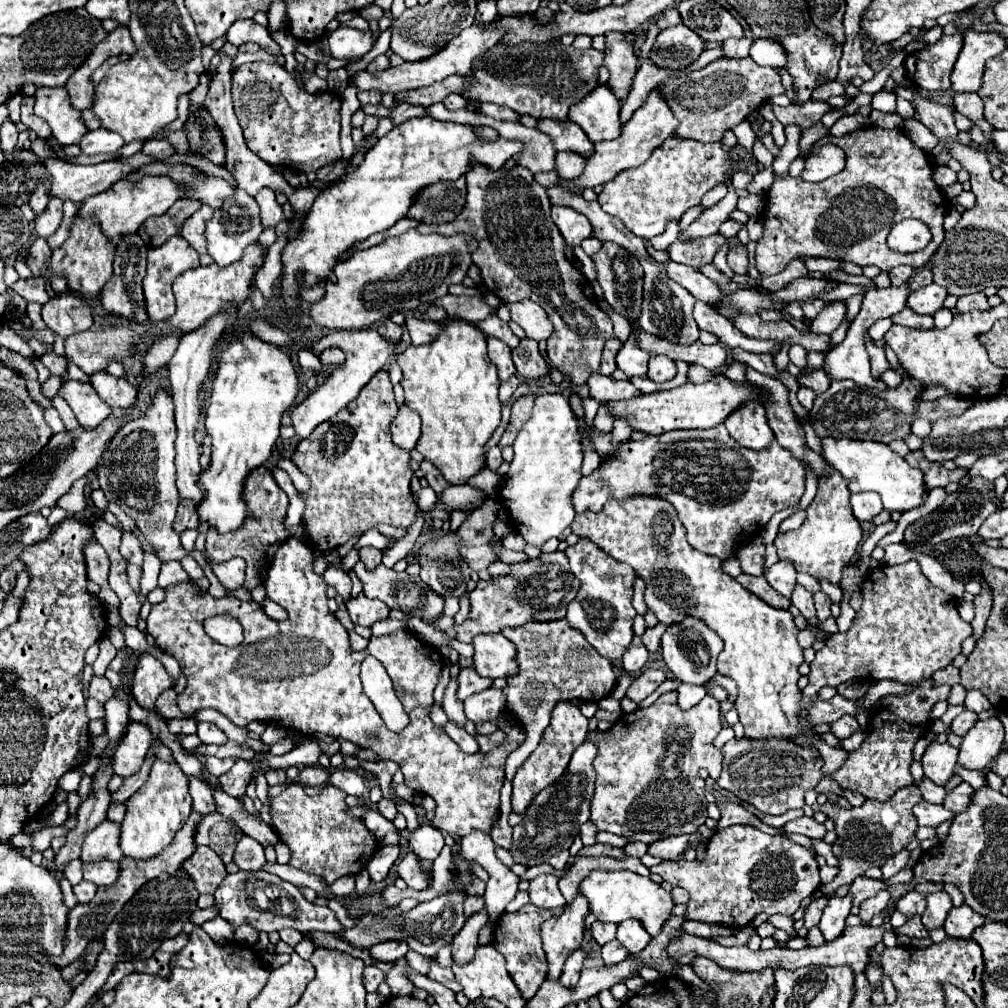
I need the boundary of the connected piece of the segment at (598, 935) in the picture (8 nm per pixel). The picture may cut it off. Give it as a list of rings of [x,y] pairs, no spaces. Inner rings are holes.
[[[594,921],[590,927],[592,937],[596,939],[598,945],[606,945],[608,941],[612,941],[616,937],[616,925],[614,923],[602,923],[602,921]]]

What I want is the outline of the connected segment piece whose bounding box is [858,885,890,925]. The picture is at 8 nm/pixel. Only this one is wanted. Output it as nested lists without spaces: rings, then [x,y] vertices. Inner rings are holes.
[[[886,885],[884,889],[880,889],[880,893],[874,895],[872,899],[866,899],[866,901],[860,905],[860,913],[858,913],[860,919],[862,919],[862,925],[868,925],[868,923],[872,921],[872,917],[886,907],[888,899],[890,899],[890,885]]]

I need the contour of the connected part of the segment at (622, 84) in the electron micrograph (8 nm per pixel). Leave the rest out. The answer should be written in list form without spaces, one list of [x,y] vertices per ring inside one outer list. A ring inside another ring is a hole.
[[[612,31],[606,35],[606,57],[604,67],[610,71],[608,87],[614,91],[618,101],[624,105],[630,91],[632,81],[636,77],[636,63],[638,57],[632,51],[632,45],[626,41],[620,41],[620,33]]]

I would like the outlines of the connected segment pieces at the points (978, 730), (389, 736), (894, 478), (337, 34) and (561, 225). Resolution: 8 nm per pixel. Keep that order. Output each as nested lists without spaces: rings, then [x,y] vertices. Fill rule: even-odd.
[[[998,717],[976,721],[976,725],[962,739],[958,763],[966,769],[982,769],[992,757],[996,757],[1002,741],[1004,727]]]
[[[288,539],[274,555],[274,559],[268,569],[265,579],[266,595],[282,608],[290,613],[290,619],[286,625],[272,621],[260,605],[240,601],[232,595],[226,595],[222,599],[212,597],[208,591],[202,593],[200,587],[194,581],[184,581],[176,585],[168,585],[164,589],[166,597],[162,603],[154,605],[146,623],[148,631],[154,635],[156,645],[176,657],[180,663],[180,669],[188,681],[186,689],[178,693],[176,703],[182,713],[194,715],[202,707],[212,707],[220,713],[224,713],[234,725],[246,727],[252,721],[264,721],[264,723],[278,723],[290,731],[300,731],[304,737],[316,737],[316,735],[330,735],[330,737],[342,737],[352,741],[358,747],[372,749],[378,753],[380,759],[392,759],[400,765],[406,785],[418,793],[432,795],[436,799],[436,817],[432,820],[434,827],[440,831],[446,831],[456,837],[468,835],[472,829],[482,829],[490,833],[492,823],[500,815],[500,787],[504,783],[504,763],[510,751],[514,751],[524,741],[524,731],[516,729],[512,721],[504,721],[504,717],[498,719],[498,727],[508,733],[508,739],[502,747],[490,751],[490,753],[474,753],[466,755],[448,735],[444,729],[438,729],[430,721],[430,707],[432,707],[432,693],[438,683],[438,677],[442,673],[442,657],[436,649],[420,643],[410,631],[400,629],[396,633],[390,633],[380,639],[370,639],[368,655],[376,657],[388,671],[396,697],[402,701],[404,711],[410,717],[410,723],[400,733],[390,731],[372,701],[362,691],[360,681],[360,663],[364,661],[366,653],[352,651],[348,633],[338,621],[334,613],[328,609],[328,597],[326,597],[326,581],[322,575],[314,573],[314,557],[308,543],[300,539]],[[216,615],[230,615],[240,621],[244,627],[244,641],[240,647],[226,647],[210,639],[202,627],[202,621]]]
[[[824,437],[822,439],[822,457],[828,461],[846,481],[850,493],[860,491],[876,491],[882,497],[884,507],[894,511],[908,511],[912,507],[922,505],[922,495],[926,493],[922,471],[910,467],[900,455],[892,453],[888,445],[876,443],[876,441],[856,441],[856,439],[834,439]]]
[[[338,27],[328,35],[328,49],[334,59],[356,59],[372,49],[372,35],[350,27]]]
[[[554,205],[552,207],[552,219],[554,219],[556,227],[560,229],[564,241],[568,245],[572,245],[572,247],[574,245],[580,245],[592,233],[590,221],[582,213],[576,213],[574,209]]]

